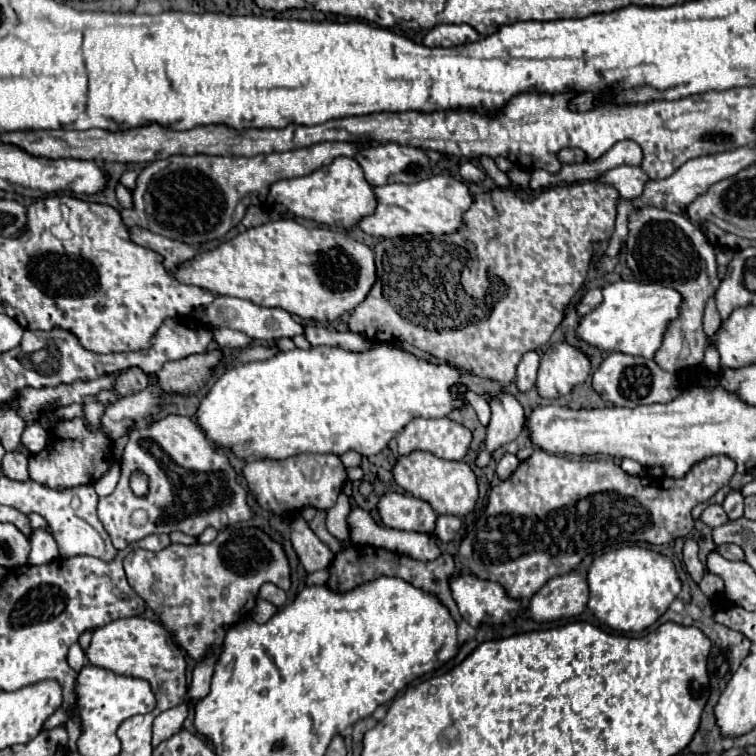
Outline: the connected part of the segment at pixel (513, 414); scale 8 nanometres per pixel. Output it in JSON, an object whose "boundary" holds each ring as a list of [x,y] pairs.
{"boundary":[[[502,390],[502,392],[490,392],[490,424],[486,434],[486,448],[480,452],[476,464],[486,466],[492,460],[492,454],[496,448],[500,448],[506,442],[516,440],[516,436],[524,428],[524,410],[514,394]]]}

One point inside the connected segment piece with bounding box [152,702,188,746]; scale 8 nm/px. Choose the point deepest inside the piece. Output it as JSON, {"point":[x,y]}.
{"point":[168,722]}

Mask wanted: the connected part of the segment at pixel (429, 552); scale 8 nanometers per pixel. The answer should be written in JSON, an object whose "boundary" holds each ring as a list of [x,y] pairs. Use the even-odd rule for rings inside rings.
{"boundary":[[[352,506],[348,524],[350,524],[350,540],[354,544],[378,546],[396,554],[406,554],[414,560],[434,560],[440,554],[440,548],[430,534],[402,532],[380,526],[372,520],[372,516],[366,510],[358,506]]]}

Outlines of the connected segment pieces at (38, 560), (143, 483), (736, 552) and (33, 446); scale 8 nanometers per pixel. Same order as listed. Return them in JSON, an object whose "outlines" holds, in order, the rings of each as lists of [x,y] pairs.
{"outlines":[[[[32,530],[30,542],[32,542],[32,552],[30,552],[30,558],[28,558],[30,564],[42,566],[42,564],[48,564],[54,558],[58,558],[58,546],[56,546],[56,542],[54,542],[50,532]]],[[[136,470],[132,476],[130,476],[130,488],[136,496],[144,496],[146,494],[146,488],[148,488],[148,478],[146,474],[142,474],[140,470]]],[[[722,544],[722,546],[718,546],[718,552],[728,560],[744,560],[744,550],[736,544],[726,544],[726,546]]],[[[36,422],[32,426],[28,426],[22,434],[22,444],[32,452],[32,454],[38,454],[46,448],[46,442],[48,442],[48,432]]]]}

